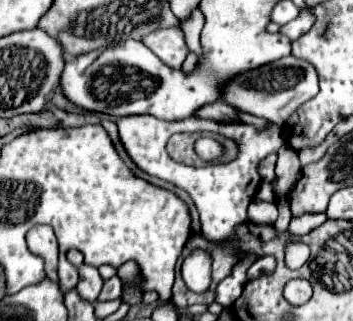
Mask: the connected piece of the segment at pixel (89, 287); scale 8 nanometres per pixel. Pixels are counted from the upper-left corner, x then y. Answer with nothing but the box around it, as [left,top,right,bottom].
[69,250,104,302]

